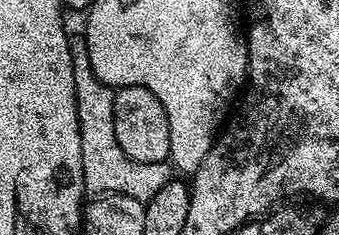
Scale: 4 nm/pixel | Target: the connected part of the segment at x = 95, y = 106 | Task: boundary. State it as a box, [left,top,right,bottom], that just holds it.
[71,43,175,202]

